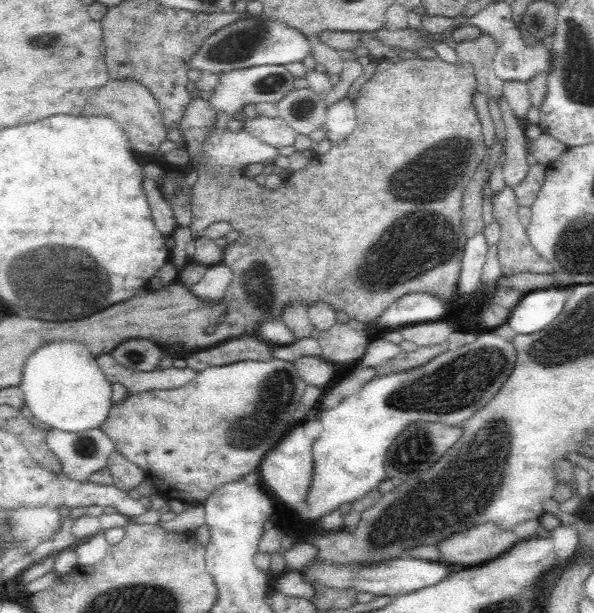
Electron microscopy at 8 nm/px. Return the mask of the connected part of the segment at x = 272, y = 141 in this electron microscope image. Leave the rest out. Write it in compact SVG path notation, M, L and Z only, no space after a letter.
M257 116L248 118L244 122L242 128L245 133L255 135L257 139L274 146L276 149L282 146L291 146L295 142L297 133L285 122L283 118L269 118L265 116Z

